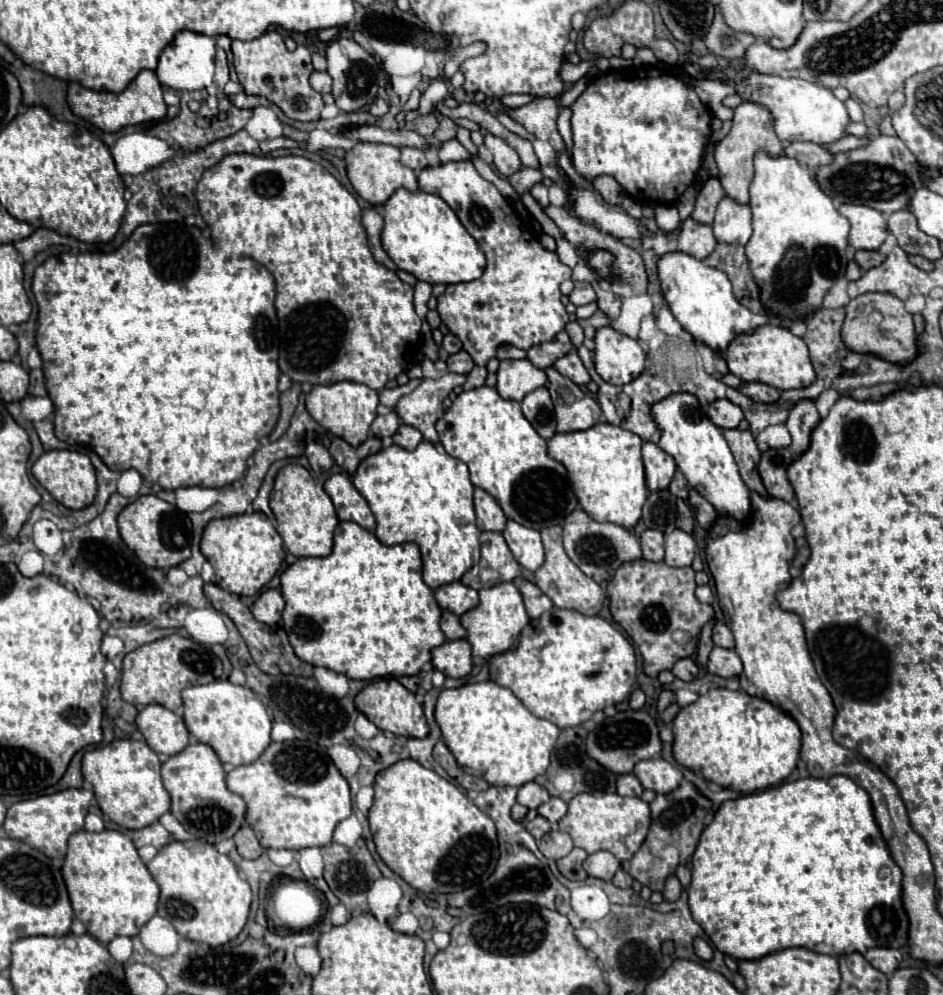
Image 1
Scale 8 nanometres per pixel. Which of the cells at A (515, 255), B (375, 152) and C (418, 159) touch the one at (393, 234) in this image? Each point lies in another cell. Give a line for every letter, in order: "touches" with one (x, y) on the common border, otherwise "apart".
A: touches (465, 229)
B: touches (397, 189)
C: apart

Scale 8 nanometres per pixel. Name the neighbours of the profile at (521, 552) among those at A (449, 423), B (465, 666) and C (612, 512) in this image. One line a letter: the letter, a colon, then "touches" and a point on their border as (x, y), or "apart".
A: touches (523, 525)
B: apart
C: apart

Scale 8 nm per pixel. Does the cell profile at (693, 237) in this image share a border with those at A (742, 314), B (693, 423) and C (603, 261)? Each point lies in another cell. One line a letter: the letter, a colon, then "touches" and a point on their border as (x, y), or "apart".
A: touches (690, 255)
B: apart
C: apart

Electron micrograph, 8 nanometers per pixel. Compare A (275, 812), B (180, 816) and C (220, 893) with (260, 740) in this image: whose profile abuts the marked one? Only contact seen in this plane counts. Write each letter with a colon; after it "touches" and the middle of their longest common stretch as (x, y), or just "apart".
A: touches (260, 755)
B: touches (217, 755)
C: apart

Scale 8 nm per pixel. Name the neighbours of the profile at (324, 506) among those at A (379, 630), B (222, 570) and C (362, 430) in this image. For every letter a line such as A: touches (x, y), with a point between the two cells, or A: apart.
A: touches (331, 548)
B: touches (279, 535)
C: apart

